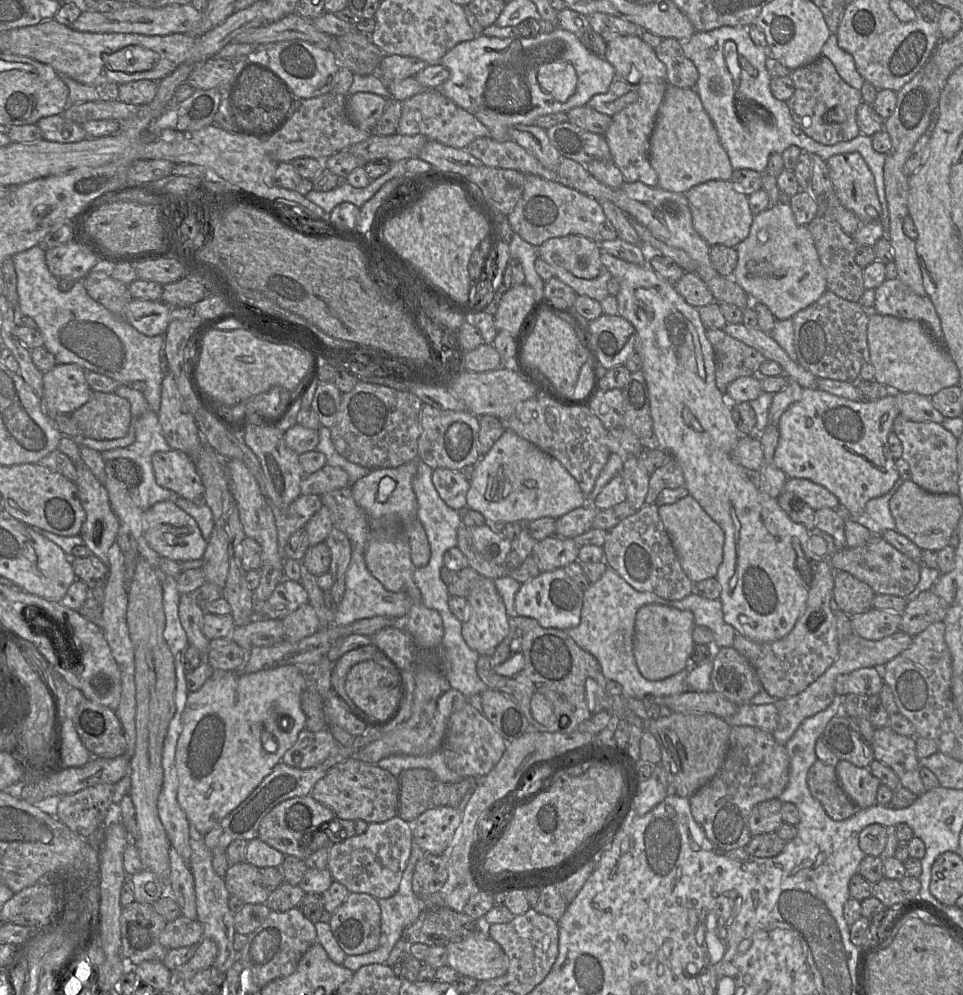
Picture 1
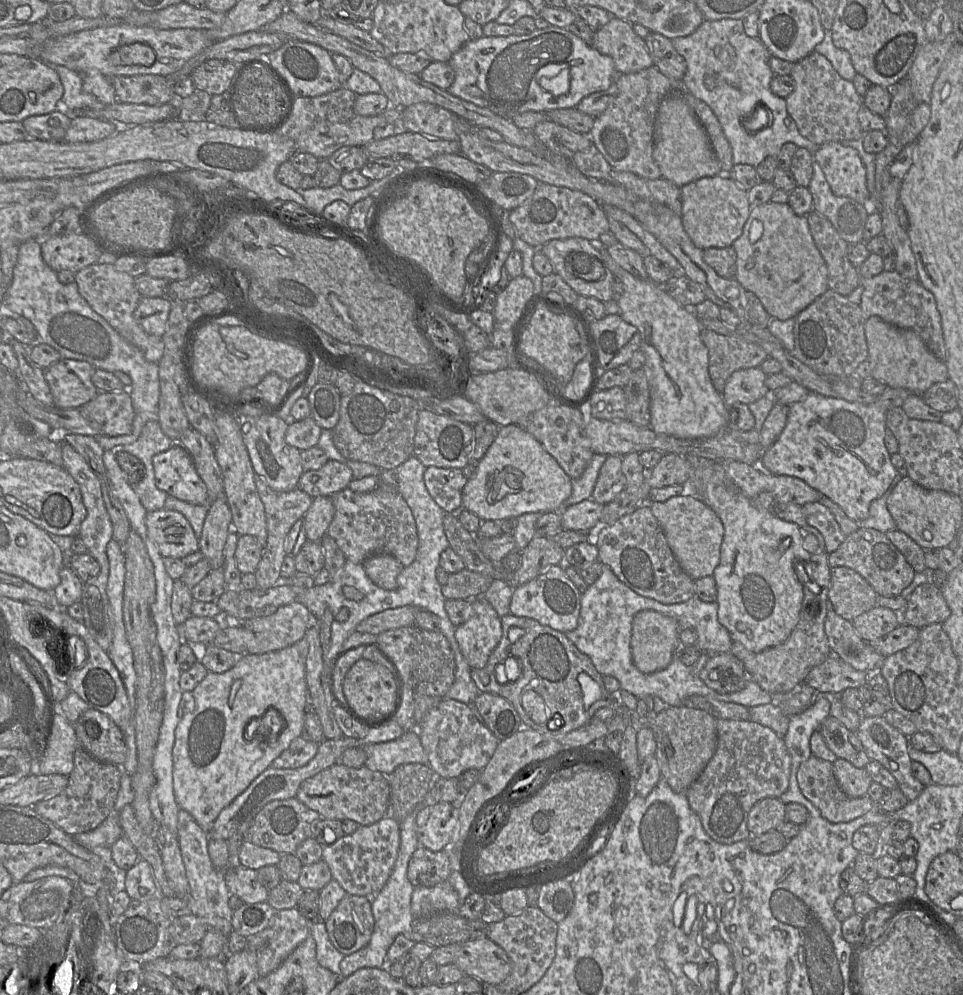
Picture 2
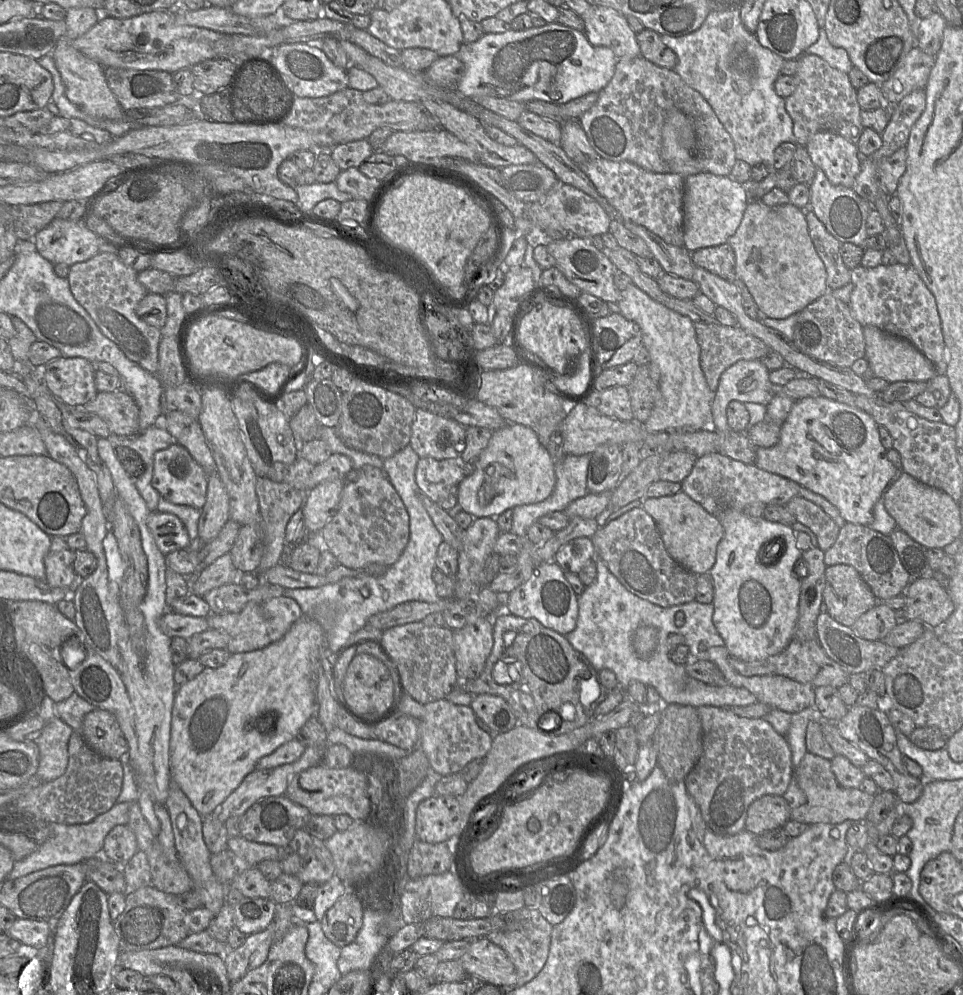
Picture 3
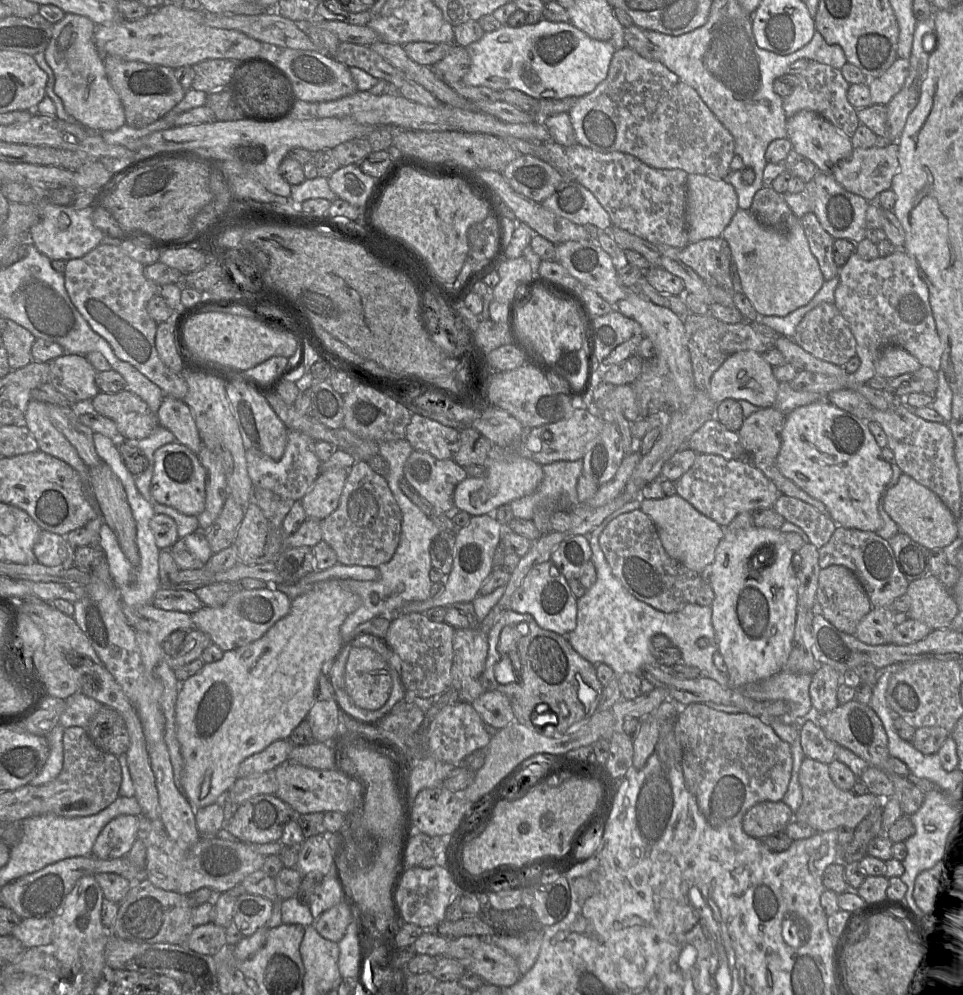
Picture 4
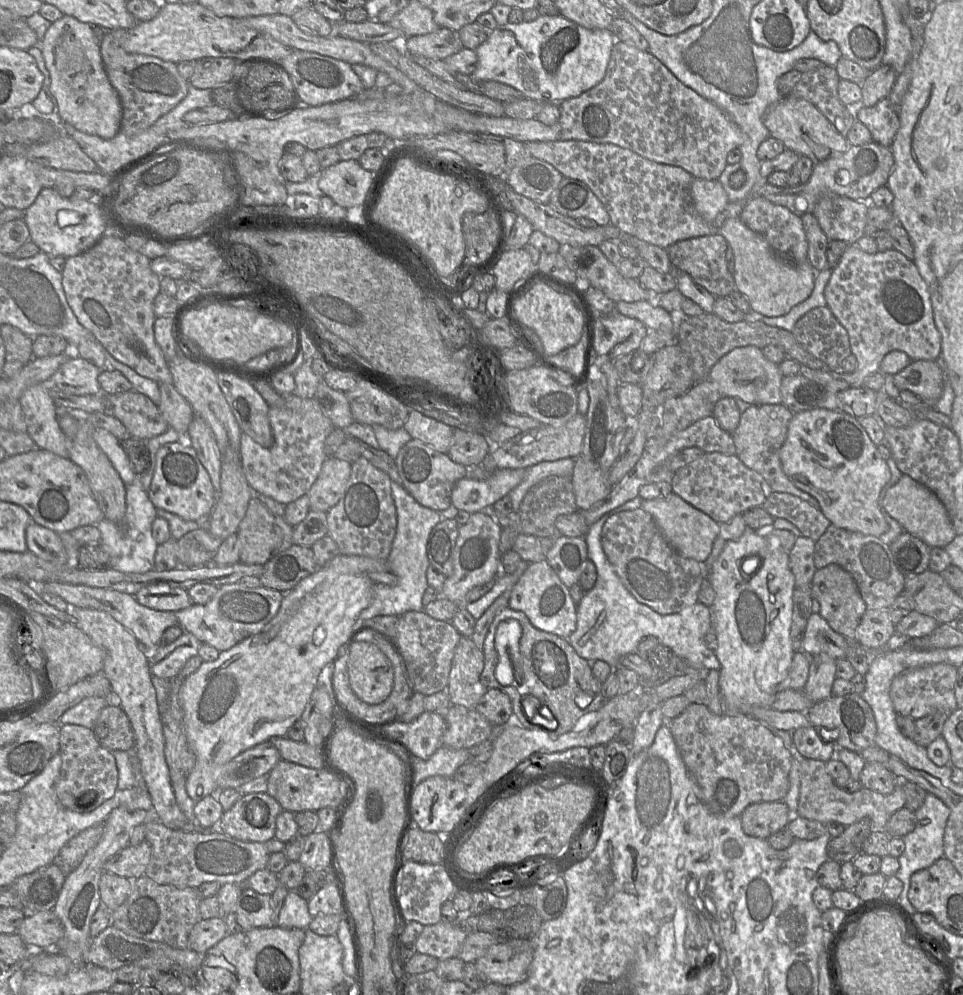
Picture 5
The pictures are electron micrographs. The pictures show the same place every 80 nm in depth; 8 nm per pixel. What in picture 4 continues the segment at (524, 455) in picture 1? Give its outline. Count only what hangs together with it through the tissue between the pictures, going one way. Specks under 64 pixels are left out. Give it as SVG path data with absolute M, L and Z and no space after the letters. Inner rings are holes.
M512 446L495 449L486 463L486 475L481 478L467 477L454 490L453 501L460 511L471 516L493 515L500 506L535 492L543 479L542 465L520 456Z

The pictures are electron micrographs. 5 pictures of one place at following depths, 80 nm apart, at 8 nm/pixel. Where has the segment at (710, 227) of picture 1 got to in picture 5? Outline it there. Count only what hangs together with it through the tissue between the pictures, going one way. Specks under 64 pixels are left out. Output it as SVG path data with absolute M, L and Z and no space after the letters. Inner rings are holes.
M694 178L691 195L696 211L707 222L713 222L729 203L728 195L719 180Z

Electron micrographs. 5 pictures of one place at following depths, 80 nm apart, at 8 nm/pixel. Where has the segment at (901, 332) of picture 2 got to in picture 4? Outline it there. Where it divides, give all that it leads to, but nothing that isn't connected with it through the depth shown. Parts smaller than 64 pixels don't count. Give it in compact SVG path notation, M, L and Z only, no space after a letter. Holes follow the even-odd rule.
M887 346L879 354L876 363L876 375L894 378L914 372L921 368L921 363L905 349L898 346Z

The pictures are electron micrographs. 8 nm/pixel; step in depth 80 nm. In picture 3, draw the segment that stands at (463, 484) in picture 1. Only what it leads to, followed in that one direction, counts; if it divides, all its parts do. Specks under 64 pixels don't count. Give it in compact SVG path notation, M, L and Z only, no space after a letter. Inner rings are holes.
M420 458L415 471L420 490L447 512L458 504L457 489L465 477L459 459Z

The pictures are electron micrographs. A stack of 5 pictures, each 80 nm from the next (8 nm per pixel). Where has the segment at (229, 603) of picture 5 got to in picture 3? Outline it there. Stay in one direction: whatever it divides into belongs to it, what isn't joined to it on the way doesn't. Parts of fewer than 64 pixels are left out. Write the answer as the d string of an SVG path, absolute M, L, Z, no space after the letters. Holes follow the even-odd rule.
M285 595L272 598L263 603L249 602L240 612L213 614L207 618L209 628L223 630L230 636L226 651L231 654L262 649L280 640L290 627L303 616L299 604Z

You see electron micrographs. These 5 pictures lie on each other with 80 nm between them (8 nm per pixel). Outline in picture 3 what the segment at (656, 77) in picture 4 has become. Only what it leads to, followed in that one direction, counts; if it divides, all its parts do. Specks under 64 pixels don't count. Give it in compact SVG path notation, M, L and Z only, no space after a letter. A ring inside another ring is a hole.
M642 56L617 60L612 79L599 92L596 103L579 118L579 122L592 148L600 157L611 161L628 161L653 173L669 173L670 168L662 158L662 128L665 114L672 107L681 110L693 122L697 150L704 162L704 172L729 176L737 160L734 143L710 104L698 91L686 84L674 70L659 67Z

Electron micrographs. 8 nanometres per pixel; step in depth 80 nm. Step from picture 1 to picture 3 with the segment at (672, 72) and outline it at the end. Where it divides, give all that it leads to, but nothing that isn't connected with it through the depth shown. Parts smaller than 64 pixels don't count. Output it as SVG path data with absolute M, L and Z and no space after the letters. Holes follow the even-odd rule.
M645 28L636 33L636 39L640 56L659 67L674 70L677 56L661 41L660 34Z

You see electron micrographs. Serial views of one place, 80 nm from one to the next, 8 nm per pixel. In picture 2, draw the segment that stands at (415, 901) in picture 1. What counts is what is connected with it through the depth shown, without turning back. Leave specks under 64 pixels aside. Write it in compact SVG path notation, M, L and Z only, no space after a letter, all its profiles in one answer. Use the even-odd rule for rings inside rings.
M431 790L415 810L400 822L400 846L393 871L377 896L371 898L372 913L374 916L374 929L369 943L355 953L344 956L340 963L342 976L345 978L360 968L385 968L387 965L387 951L399 934L409 933L413 927L414 917L411 913L411 898L414 886L410 883L407 875L408 864L416 849L419 847L417 837L416 818L424 807L437 803L431 796Z

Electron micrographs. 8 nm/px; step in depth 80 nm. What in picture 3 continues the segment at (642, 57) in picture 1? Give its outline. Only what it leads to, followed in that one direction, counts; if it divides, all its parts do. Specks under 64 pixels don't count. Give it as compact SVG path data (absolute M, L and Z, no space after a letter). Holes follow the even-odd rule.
M592 6L588 12L580 17L583 19L585 25L584 34L591 45L610 48L618 60L640 56L636 33L630 28L626 17L613 8Z

